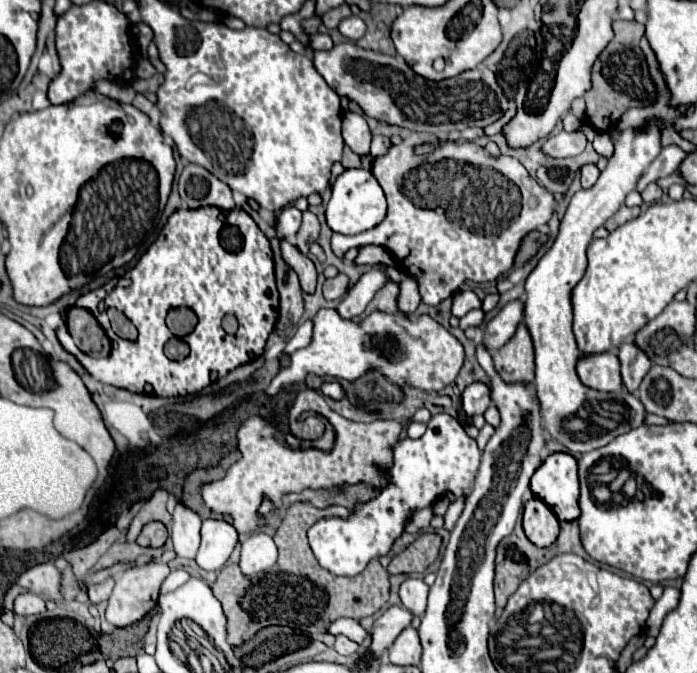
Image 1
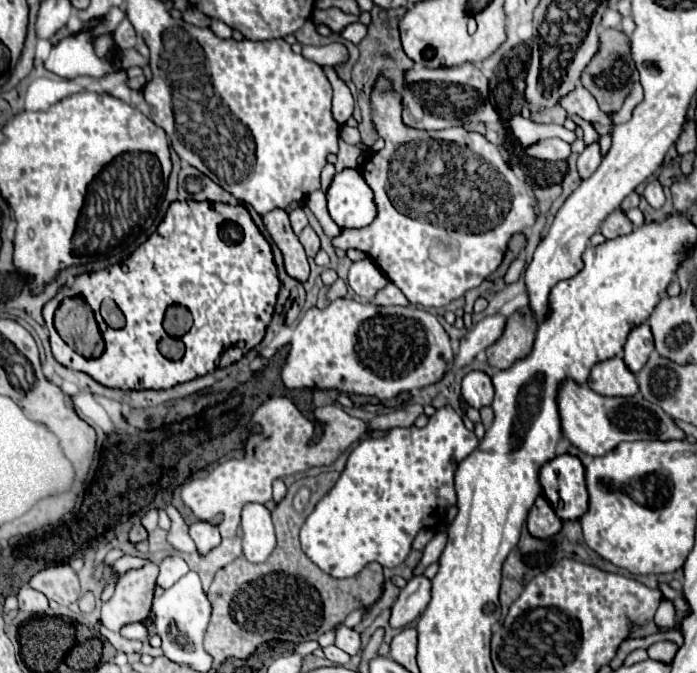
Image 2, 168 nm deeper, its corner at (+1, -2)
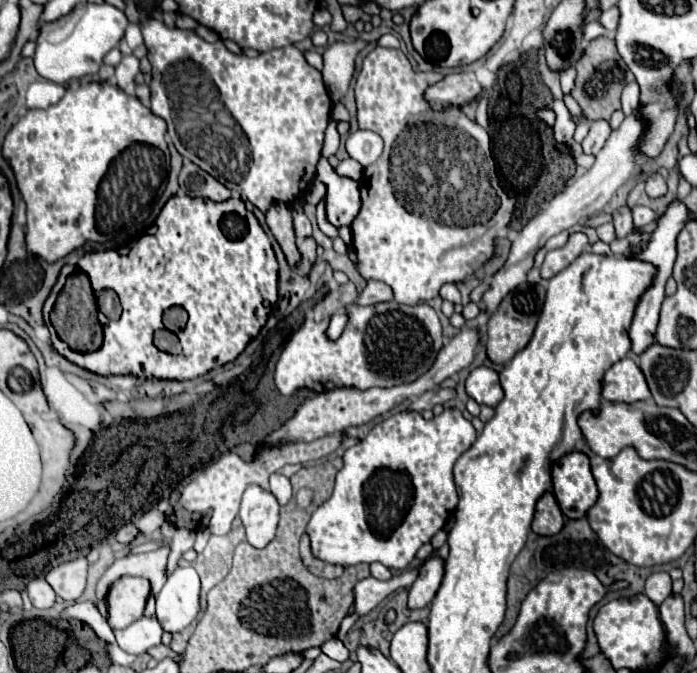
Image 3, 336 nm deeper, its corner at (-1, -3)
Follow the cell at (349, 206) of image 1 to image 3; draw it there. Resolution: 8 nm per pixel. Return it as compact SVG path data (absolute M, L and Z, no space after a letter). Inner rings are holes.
M320 158L316 166L316 178L326 184L326 220L336 228L350 226L360 212L358 182L338 176L326 158Z

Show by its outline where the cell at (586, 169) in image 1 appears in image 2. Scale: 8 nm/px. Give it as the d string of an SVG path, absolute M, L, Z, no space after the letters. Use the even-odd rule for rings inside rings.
M598 143L588 145L584 149L584 153L578 157L578 173L582 179L588 179L588 175L592 175L592 171L596 171L596 167L600 165L602 157L600 157L600 147Z

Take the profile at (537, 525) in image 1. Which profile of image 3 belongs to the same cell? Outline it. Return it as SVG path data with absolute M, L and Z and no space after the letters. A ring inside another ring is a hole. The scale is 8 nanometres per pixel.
M546 492L538 502L536 502L536 512L532 520L532 530L540 536L552 536L558 534L564 526L564 516L562 510L558 508L558 502L554 500L552 492Z

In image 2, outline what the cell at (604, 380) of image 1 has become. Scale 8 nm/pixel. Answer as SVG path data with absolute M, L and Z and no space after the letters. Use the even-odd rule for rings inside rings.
M620 357L596 363L588 375L588 387L608 397L630 397L638 393L636 377L626 369Z

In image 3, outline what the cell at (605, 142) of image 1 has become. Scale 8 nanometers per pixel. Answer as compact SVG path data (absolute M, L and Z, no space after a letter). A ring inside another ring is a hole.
M554 100L552 102L552 110L556 112L556 124L554 124L554 134L556 134L556 140L558 142L564 142L564 140L572 140L572 134L574 134L574 120L572 120L572 114L568 112L568 108L564 106L562 100Z

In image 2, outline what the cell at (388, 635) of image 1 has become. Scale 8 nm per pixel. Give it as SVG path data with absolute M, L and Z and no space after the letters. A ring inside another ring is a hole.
M424 575L410 579L392 605L390 627L400 629L416 621L416 617L420 617L420 613L426 609L428 601L430 601L430 581Z

